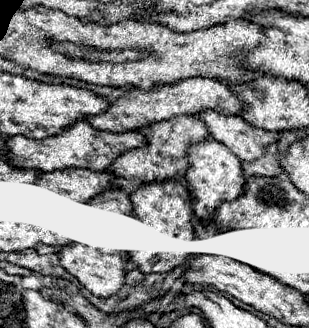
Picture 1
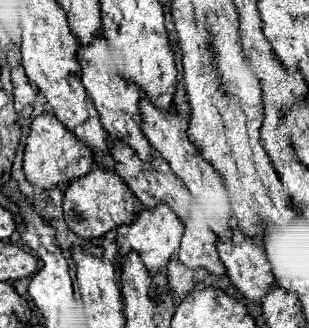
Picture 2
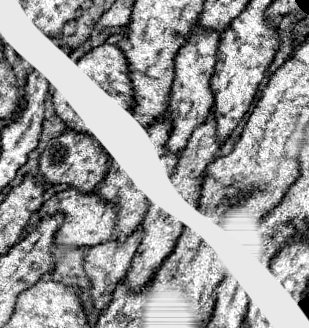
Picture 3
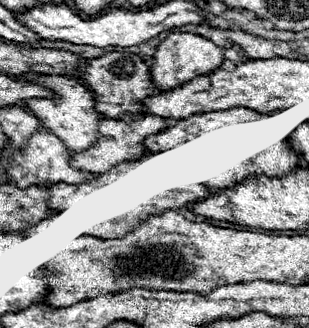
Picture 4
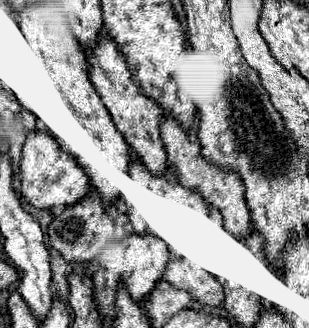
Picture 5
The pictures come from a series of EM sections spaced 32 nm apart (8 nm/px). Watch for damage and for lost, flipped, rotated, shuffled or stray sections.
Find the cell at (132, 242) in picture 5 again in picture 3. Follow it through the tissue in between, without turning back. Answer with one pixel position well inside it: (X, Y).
(87, 220)

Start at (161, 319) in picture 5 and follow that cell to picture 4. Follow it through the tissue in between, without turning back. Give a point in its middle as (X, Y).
(16, 124)

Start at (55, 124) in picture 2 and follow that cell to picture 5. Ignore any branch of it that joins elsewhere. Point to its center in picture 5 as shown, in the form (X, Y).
(50, 180)

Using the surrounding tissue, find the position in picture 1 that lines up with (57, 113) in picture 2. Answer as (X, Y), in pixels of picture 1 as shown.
(68, 244)

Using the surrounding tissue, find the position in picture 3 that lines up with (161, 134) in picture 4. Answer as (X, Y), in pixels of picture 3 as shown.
(169, 135)

